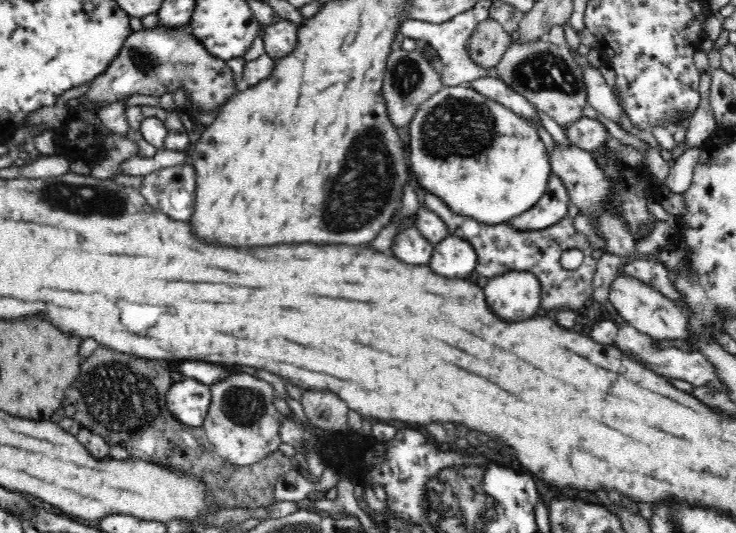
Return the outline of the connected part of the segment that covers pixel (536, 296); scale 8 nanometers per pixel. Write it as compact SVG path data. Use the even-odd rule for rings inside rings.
M532 271L505 272L488 279L484 288L490 306L506 320L530 318L541 312L542 282Z

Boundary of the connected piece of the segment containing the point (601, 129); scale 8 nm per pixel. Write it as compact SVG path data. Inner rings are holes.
M586 116L562 125L562 130L564 130L566 138L570 140L570 144L590 152L606 142L609 136L609 132L602 122Z

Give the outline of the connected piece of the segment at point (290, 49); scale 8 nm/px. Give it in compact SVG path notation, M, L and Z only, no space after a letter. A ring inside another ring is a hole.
M280 18L264 30L265 53L274 60L290 57L298 46L298 25Z

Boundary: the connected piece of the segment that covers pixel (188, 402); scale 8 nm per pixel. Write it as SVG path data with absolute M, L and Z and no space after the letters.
M180 378L173 382L166 396L168 410L180 422L191 427L203 426L211 403L210 386L197 378Z

